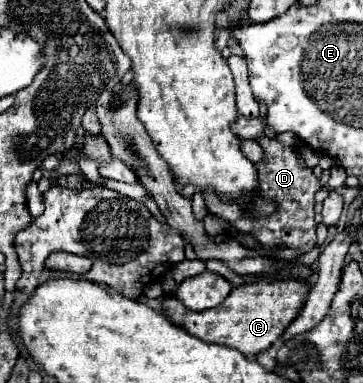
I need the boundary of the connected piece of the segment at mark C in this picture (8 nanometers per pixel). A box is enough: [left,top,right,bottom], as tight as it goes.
[161,278,309,358]

